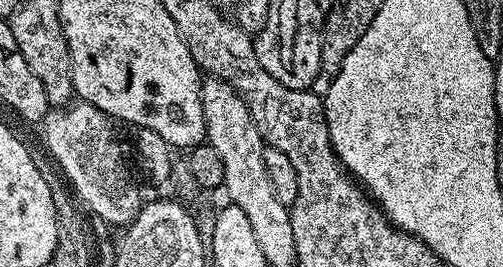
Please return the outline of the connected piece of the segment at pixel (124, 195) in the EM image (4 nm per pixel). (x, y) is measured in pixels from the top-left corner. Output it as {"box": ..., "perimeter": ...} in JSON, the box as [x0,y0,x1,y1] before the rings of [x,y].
{"box":[40,101,144,228],"perimeter":[[[81,101],[47,110],[40,130],[51,158],[68,180],[73,194],[86,202],[106,223],[125,228],[140,213],[144,202],[142,191],[130,176],[122,143],[114,132],[115,124],[103,111]]]}

